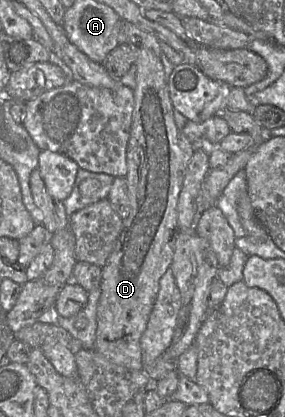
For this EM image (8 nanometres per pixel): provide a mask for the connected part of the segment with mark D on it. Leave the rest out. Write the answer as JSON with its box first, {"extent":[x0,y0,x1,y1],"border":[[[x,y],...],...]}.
{"extent":[93,23,194,371],"border":[[[132,23],[122,24],[127,42],[139,51],[136,87],[133,90],[134,109],[127,146],[127,195],[130,211],[123,220],[121,232],[115,246],[102,266],[100,281],[100,298],[97,305],[97,329],[93,350],[114,364],[128,369],[142,371],[142,351],[140,338],[147,327],[147,322],[155,303],[159,281],[170,268],[174,254],[174,240],[177,232],[177,204],[181,192],[187,166],[194,150],[192,143],[183,132],[177,128],[173,117],[173,105],[169,97],[161,55],[160,41],[154,35],[147,33]]]}

